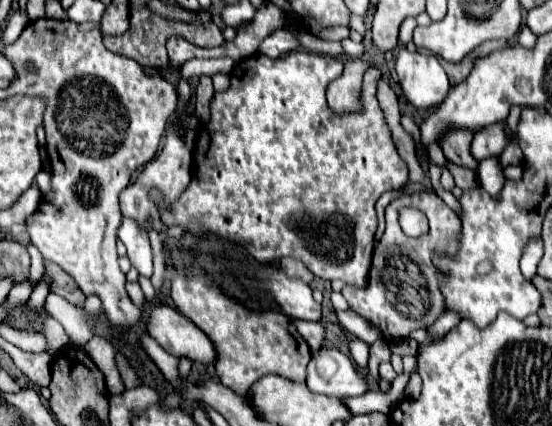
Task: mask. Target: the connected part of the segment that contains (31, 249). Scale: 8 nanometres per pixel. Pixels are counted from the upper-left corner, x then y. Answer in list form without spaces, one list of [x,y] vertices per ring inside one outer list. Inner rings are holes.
[[[28,245],[28,253],[30,253],[30,257],[32,257],[32,271],[30,271],[30,275],[32,275],[32,281],[36,283],[36,281],[40,279],[40,275],[44,273],[44,271],[42,271],[42,269],[44,269],[44,259],[42,259],[40,251],[38,251],[34,245]]]

